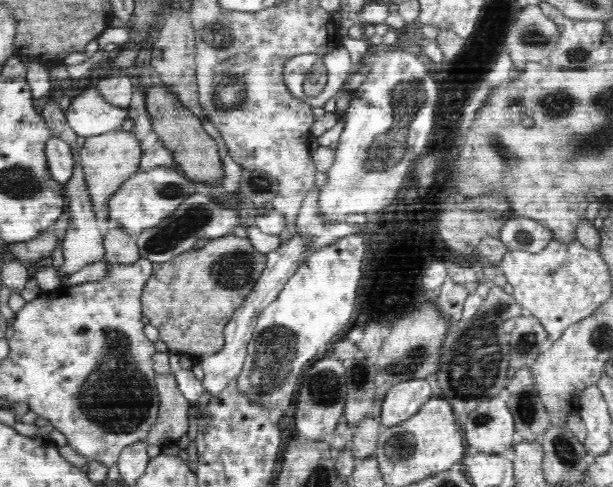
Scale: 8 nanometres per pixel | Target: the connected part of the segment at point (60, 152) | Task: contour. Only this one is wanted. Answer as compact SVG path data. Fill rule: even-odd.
M48 138L45 143L47 165L51 177L59 183L67 183L72 179L72 172L76 166L75 154L71 144L60 138Z

